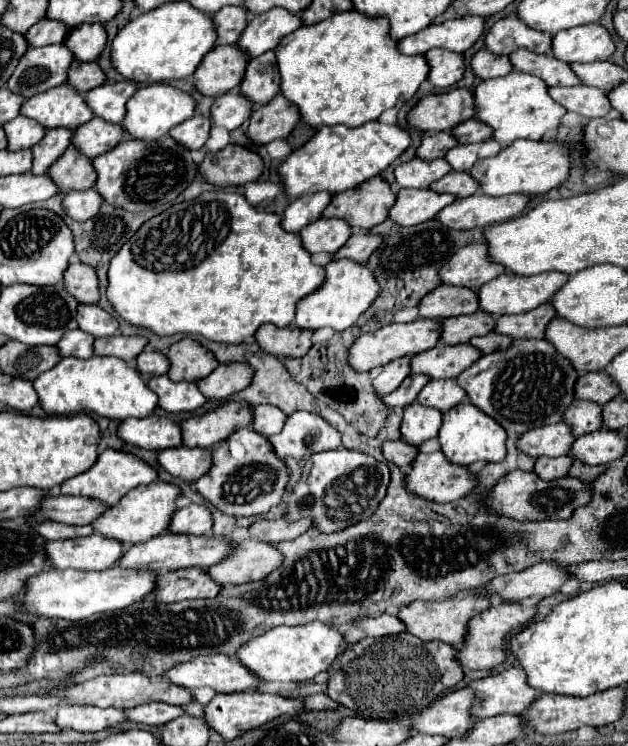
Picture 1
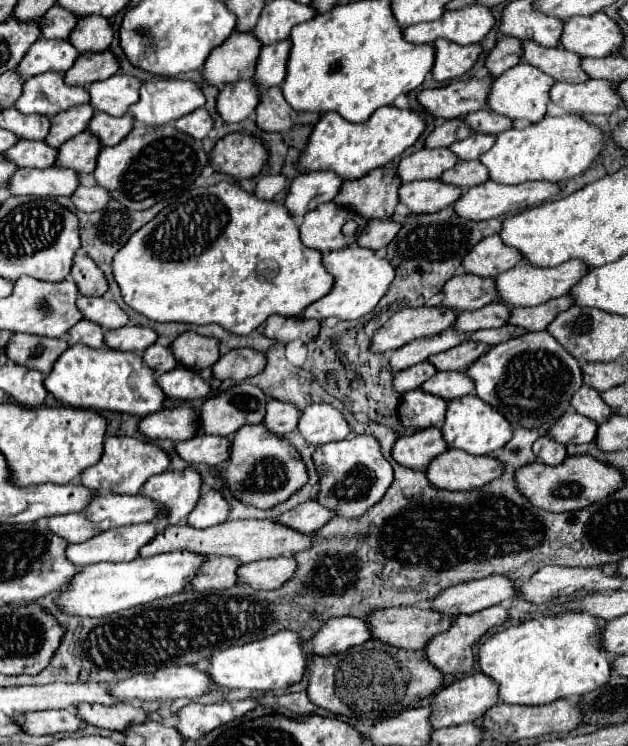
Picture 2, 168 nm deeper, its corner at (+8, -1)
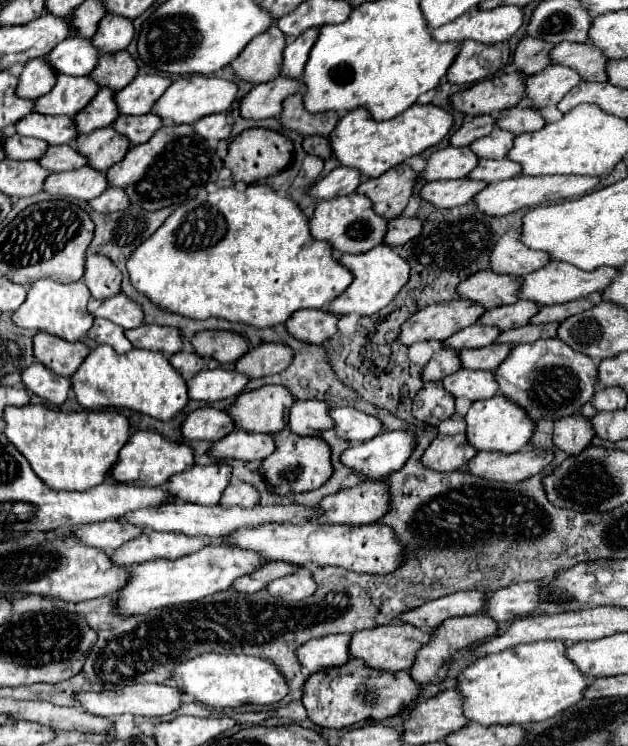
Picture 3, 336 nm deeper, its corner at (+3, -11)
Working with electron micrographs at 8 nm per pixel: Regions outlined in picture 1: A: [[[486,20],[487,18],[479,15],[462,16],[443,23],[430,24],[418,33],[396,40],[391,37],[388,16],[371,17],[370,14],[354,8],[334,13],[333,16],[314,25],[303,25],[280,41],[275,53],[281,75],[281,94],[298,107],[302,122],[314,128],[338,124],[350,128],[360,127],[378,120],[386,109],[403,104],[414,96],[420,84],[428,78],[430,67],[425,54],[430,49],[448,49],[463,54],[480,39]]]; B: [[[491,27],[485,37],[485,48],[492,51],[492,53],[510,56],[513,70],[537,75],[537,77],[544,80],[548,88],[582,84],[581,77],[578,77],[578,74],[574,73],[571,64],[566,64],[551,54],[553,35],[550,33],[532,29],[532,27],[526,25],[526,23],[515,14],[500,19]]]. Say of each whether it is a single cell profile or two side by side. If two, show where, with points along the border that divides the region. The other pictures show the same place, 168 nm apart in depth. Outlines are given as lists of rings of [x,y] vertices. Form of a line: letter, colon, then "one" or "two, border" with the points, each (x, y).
A: two, border (399, 40), (397, 47), (402, 52), (406, 54), (424, 54)
B: two, border (550, 54), (521, 47), (514, 49), (508, 55)

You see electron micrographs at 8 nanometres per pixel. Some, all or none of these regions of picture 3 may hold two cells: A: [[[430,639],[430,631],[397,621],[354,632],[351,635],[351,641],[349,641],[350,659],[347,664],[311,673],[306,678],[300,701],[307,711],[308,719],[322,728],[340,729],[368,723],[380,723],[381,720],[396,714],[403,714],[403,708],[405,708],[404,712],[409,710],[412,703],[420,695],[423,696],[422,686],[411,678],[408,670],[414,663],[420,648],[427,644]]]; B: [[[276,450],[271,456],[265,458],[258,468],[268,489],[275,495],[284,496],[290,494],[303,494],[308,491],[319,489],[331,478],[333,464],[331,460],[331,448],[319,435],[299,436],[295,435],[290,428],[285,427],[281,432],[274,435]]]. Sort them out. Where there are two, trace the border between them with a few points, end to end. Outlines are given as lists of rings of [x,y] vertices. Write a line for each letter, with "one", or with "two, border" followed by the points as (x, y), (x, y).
A: two, border (350, 659), (360, 659), (369, 667), (375, 669), (407, 671)
B: one

